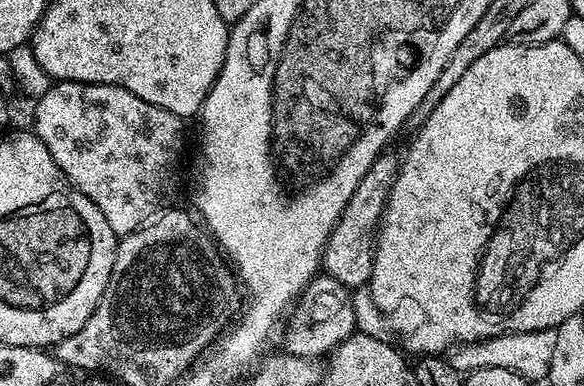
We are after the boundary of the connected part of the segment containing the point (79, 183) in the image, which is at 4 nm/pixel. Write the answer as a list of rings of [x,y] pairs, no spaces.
[[[75,80],[51,83],[48,94],[37,97],[34,108],[34,135],[48,146],[48,154],[60,166],[75,188],[85,194],[108,218],[115,236],[121,238],[150,223],[167,207],[178,188],[178,171],[186,152],[183,117],[172,114],[136,94],[111,84],[81,84]]]

